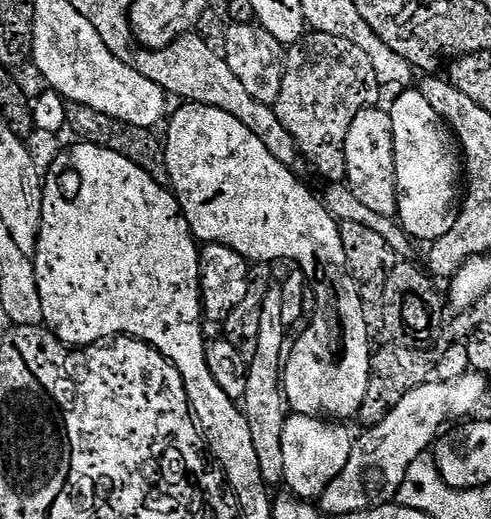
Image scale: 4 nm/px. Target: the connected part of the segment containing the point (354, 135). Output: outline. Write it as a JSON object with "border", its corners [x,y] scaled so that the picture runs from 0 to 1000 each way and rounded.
{"border":[[[788,208],[745,210],[721,231],[705,268],[707,347],[725,362],[729,387],[754,407],[804,412],[811,403],[807,360],[807,266],[798,260],[798,220]]]}

